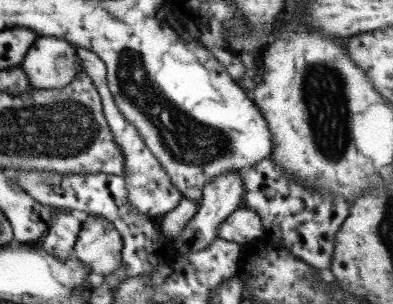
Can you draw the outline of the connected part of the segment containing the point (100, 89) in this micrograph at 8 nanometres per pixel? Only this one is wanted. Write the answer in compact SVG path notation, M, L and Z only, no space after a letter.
M73 47L81 62L82 69L92 80L92 85L101 98L100 103L102 104L104 119L111 131L113 142L118 146L122 154L124 162L122 177L125 181L124 187L127 199L129 199L129 205L139 215L145 215L146 217L158 220L167 212L173 210L175 206L179 205L179 202L183 198L179 194L179 191L170 183L168 176L166 176L164 170L160 167L159 161L156 160L144 145L136 128L120 115L119 109L115 106L106 83L106 68L104 62L88 50L82 49L81 47Z

